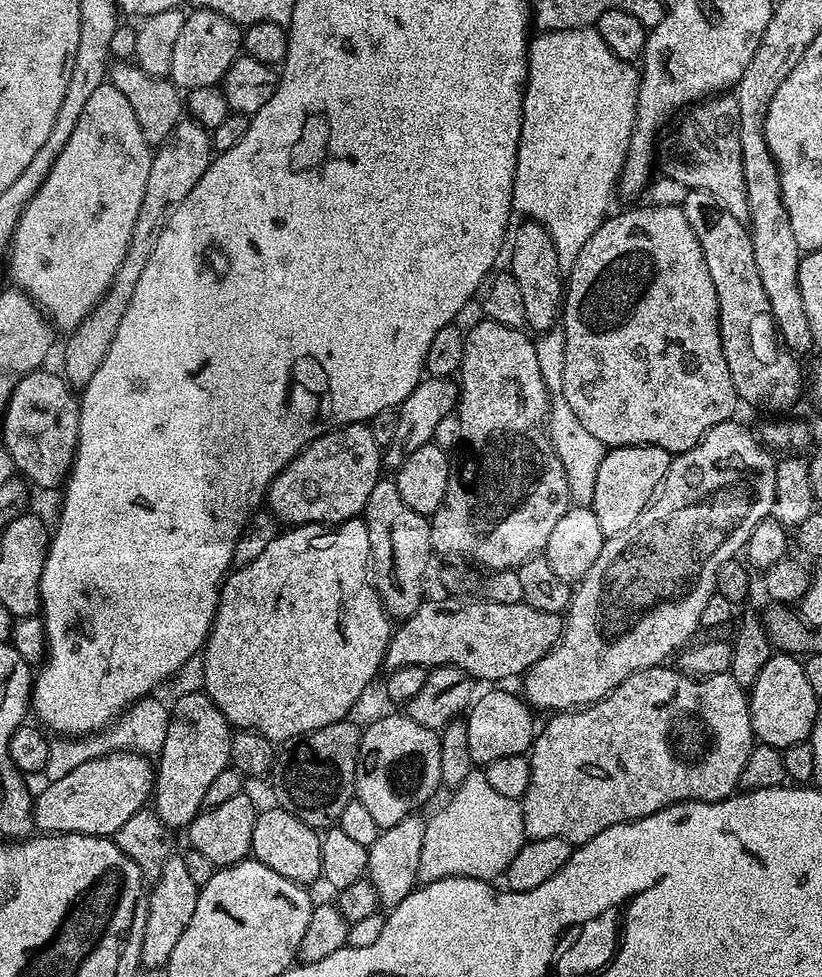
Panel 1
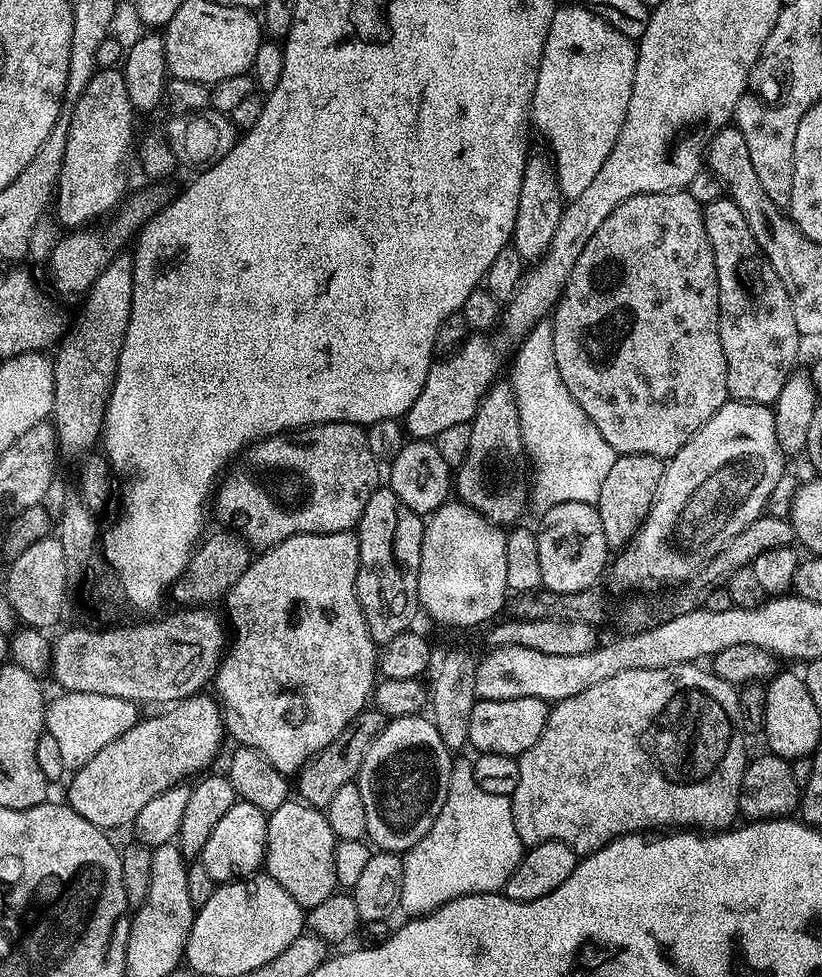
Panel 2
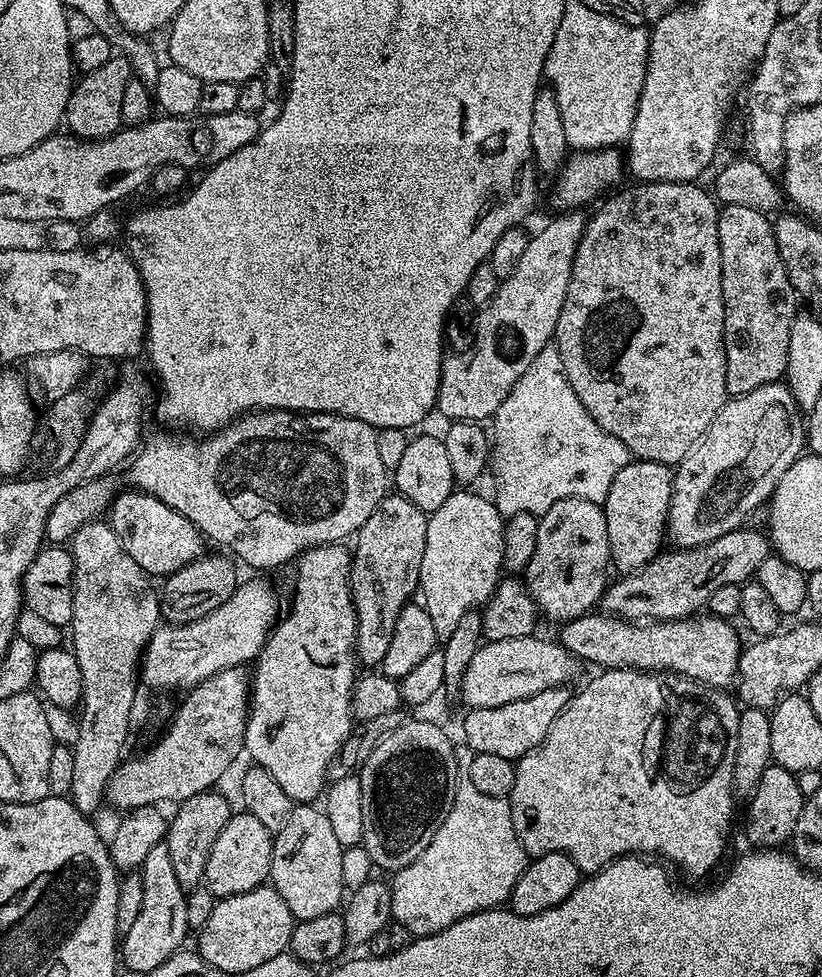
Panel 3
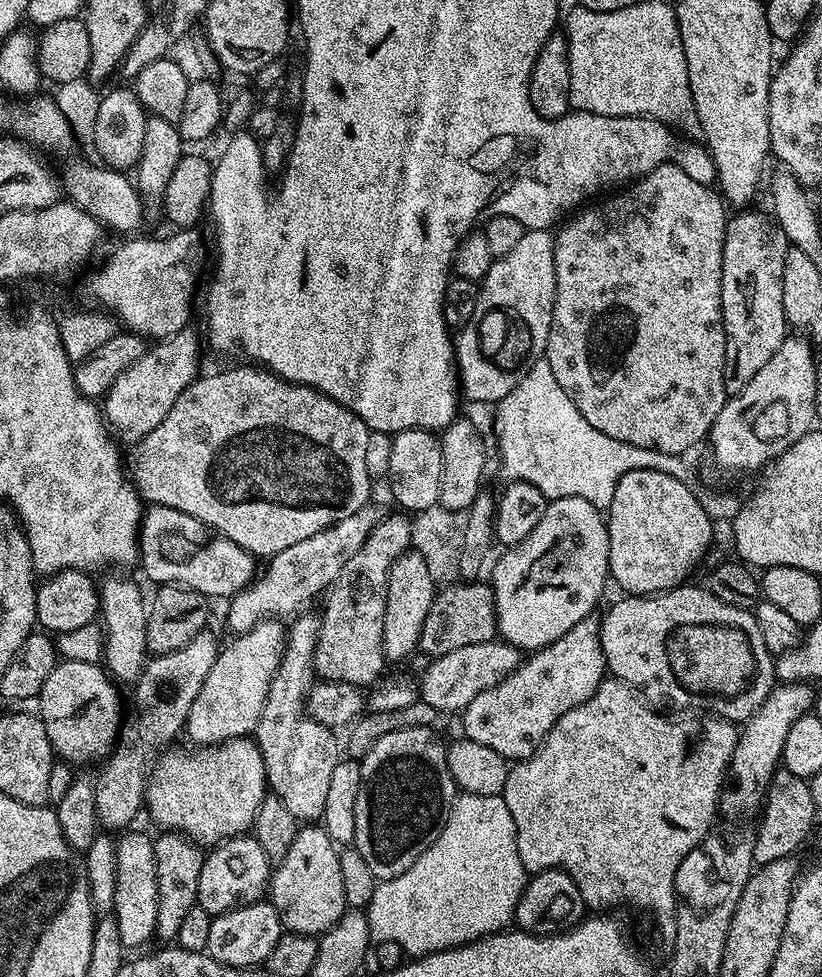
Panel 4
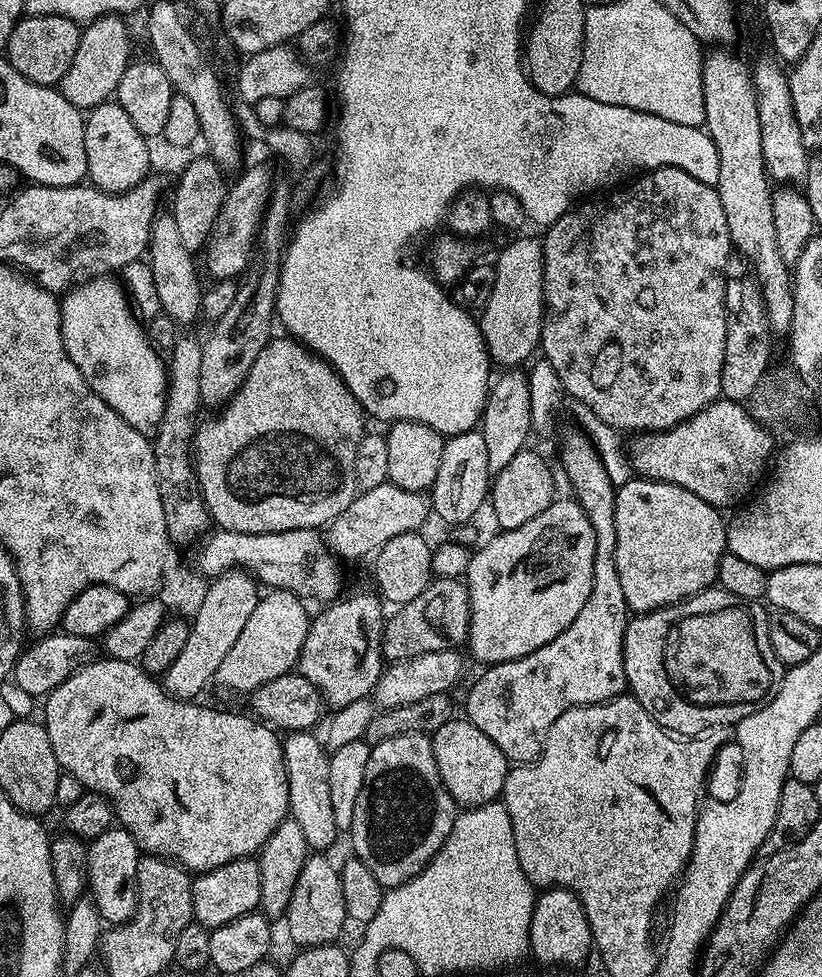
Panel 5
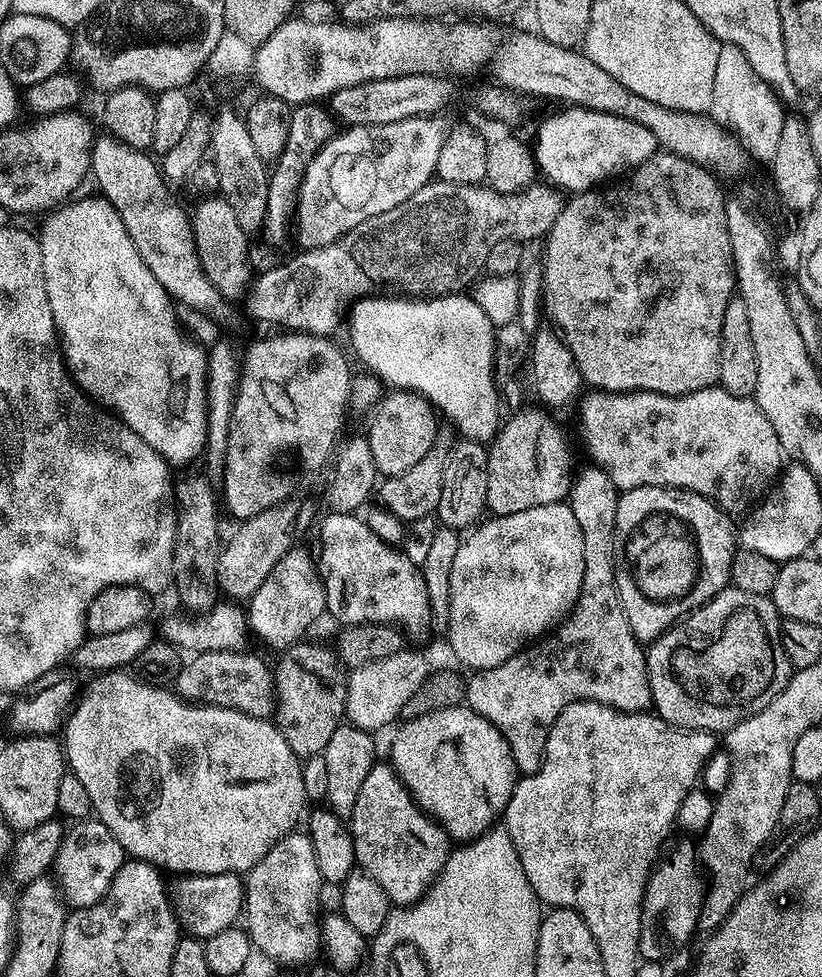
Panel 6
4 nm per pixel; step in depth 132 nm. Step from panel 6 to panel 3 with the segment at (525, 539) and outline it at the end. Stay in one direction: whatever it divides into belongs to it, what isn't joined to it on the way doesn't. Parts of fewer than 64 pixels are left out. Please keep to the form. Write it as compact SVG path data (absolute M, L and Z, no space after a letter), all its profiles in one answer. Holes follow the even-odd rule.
M568 497L554 503L539 517L534 554L522 580L533 605L543 615L545 612L555 622L563 622L591 613L609 583L608 572L610 546L601 505L586 498Z

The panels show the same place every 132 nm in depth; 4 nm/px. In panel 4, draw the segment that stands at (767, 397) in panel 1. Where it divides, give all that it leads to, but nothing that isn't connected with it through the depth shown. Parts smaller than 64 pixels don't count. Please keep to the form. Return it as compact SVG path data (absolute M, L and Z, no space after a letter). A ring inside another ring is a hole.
M740 210L729 219L724 231L722 250L722 318L726 334L726 354L724 355L724 388L730 394L742 389L774 358L774 350L782 346L790 325L784 318L782 306L782 274L788 257L790 243L771 215L763 216L753 210Z

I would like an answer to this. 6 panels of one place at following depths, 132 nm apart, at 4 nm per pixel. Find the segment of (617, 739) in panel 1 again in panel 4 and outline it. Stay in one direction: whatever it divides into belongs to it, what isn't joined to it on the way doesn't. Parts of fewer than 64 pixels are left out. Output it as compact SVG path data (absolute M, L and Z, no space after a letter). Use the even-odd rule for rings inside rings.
M605 678L605 680L604 680L604 681L602 681L602 682L601 682L601 683L600 683L600 685L599 685L599 686L598 686L598 690L594 690L594 694L593 694L593 695L592 695L592 697L591 697L591 698L589 698L589 699L588 699L588 700L587 700L587 701L586 701L586 702L582 702L582 703L581 703L581 704L579 704L579 705L578 705L578 706L574 706L574 710L570 710L570 711L569 711L569 712L567 712L567 713L566 713L566 714L562 714L562 718L558 718L558 722L557 722L557 723L556 723L556 724L555 724L555 726L554 726L554 727L552 727L552 728L551 728L551 729L550 729L550 731L549 731L549 732L548 732L548 737L546 737L546 739L545 739L545 740L544 740L544 743L543 743L543 744L541 744L541 746L540 746L540 748L539 748L539 750L537 750L537 751L536 751L536 753L534 753L534 754L533 754L533 755L532 755L532 756L529 756L529 757L528 757L528 759L526 759L526 760L522 760L522 761L519 761L519 762L516 762L516 763L513 763L513 764L512 764L512 765L511 765L511 767L509 767L509 769L508 769L508 777L507 777L507 778L506 778L506 786L505 786L505 787L504 787L504 790L503 790L503 793L502 793L502 795L503 795L503 798L504 798L504 801L505 801L505 802L506 802L506 806L507 806L507 807L508 807L508 809L509 809L509 810L510 810L510 818L514 818L514 830L515 830L515 831L516 831L516 841L517 841L517 842L518 842L518 858L522 858L522 866L523 866L523 867L524 867L524 871L525 871L525 873L528 873L528 874L535 874L535 873L538 873L538 872L544 872L544 871L545 871L545 870L546 870L546 869L547 869L547 868L561 868L561 870L563 870L563 871L564 871L564 872L565 872L565 873L566 873L566 874L570 874L570 878L571 878L571 879L572 879L572 881L573 881L573 882L574 882L574 886L578 886L578 890L579 890L579 891L580 891L580 893L581 893L581 894L582 894L582 898L583 898L583 899L584 899L584 903L585 903L585 905L587 905L587 907L588 907L588 908L589 908L589 909L592 909L592 910L612 910L612 909L608 909L608 908L616 908L616 907L618 907L618 906L619 906L619 904L629 904L629 906L630 906L630 907L632 907L632 908L641 908L641 910L642 910L642 911L644 911L644 912L649 912L649 914L650 914L650 915L652 915L652 924L653 924L653 926L654 926L654 927L656 927L656 936L657 936L657 938L658 938L658 939L660 939L660 940L661 940L661 942L662 942L662 943L664 943L664 946L671 946L671 944L672 944L672 943L673 943L673 942L674 942L674 934L675 934L675 933L676 933L676 891L675 891L675 890L674 890L674 874L678 874L678 866L682 866L682 858L686 858L686 854L690 854L690 850L694 850L694 849L695 849L695 848L699 848L699 847L701 847L701 845L703 845L703 844L704 844L704 843L705 843L705 840L706 840L706 837L707 837L707 836L708 836L708 835L709 835L709 833L708 833L708 834L707 834L707 832L708 832L708 831L710 831L710 830L711 830L711 828L712 828L712 819L714 819L714 818L715 818L715 816L716 816L716 808L717 808L717 812L718 812L718 805L719 805L719 804L720 804L720 803L721 803L721 800L722 800L722 791L721 791L721 792L720 792L720 787L722 787L722 786L723 786L723 784L724 784L724 776L725 776L725 780L726 780L726 777L727 777L727 776L728 776L728 775L729 775L729 772L730 772L730 765L731 765L731 762L732 762L732 755L733 755L733 754L734 754L734 750L735 750L735 749L736 749L736 737L737 737L737 735L738 735L738 728L737 728L737 725L736 725L736 724L735 724L735 723L733 723L733 721L731 721L731 720L725 720L725 719L723 719L723 718L717 718L717 717L715 717L715 716L713 716L713 715L711 715L711 714L708 714L708 715L705 715L705 716L704 716L704 717L703 717L703 718L700 718L700 719L704 719L704 720L671 720L671 718L670 718L670 717L668 717L668 716L671 716L671 715L668 715L668 714L665 714L665 713L664 713L664 712L663 712L663 711L660 711L660 710L656 710L656 711L653 711L653 709L652 709L652 708L651 708L651 707L649 707L649 705L648 705L648 704L647 704L647 703L645 703L645 701L644 701L644 700L643 700L643 699L641 699L641 697L640 697L640 696L639 696L639 695L638 695L638 693L637 693L637 691L636 691L636 689L634 689L634 688L631 688L631 686L629 686L629 685L628 685L628 684L626 684L626 683L624 683L624 681L622 681L622 680L617 680L617 679L615 679L615 678Z

